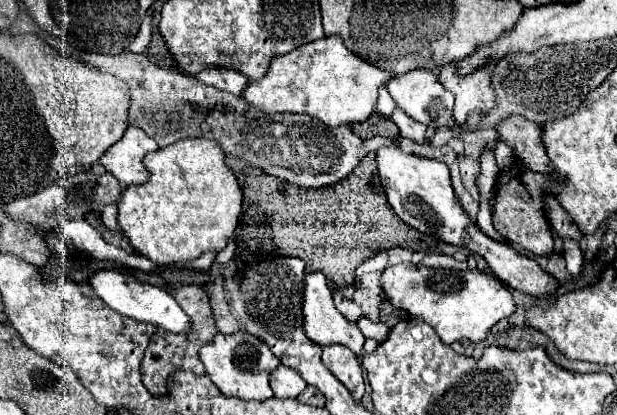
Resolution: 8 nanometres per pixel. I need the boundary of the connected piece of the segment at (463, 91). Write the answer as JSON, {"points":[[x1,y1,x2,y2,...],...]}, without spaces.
{"points":[[454,64,440,66,440,84,454,94,454,120,464,124,468,112,480,110,486,114,494,104,494,92,490,86,490,72,486,68,476,68,470,74,460,74]]}

